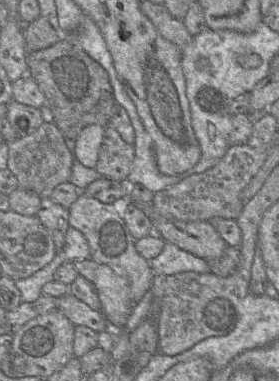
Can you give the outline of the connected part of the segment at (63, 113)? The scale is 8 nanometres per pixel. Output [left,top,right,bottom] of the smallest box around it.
[26,39,117,142]

